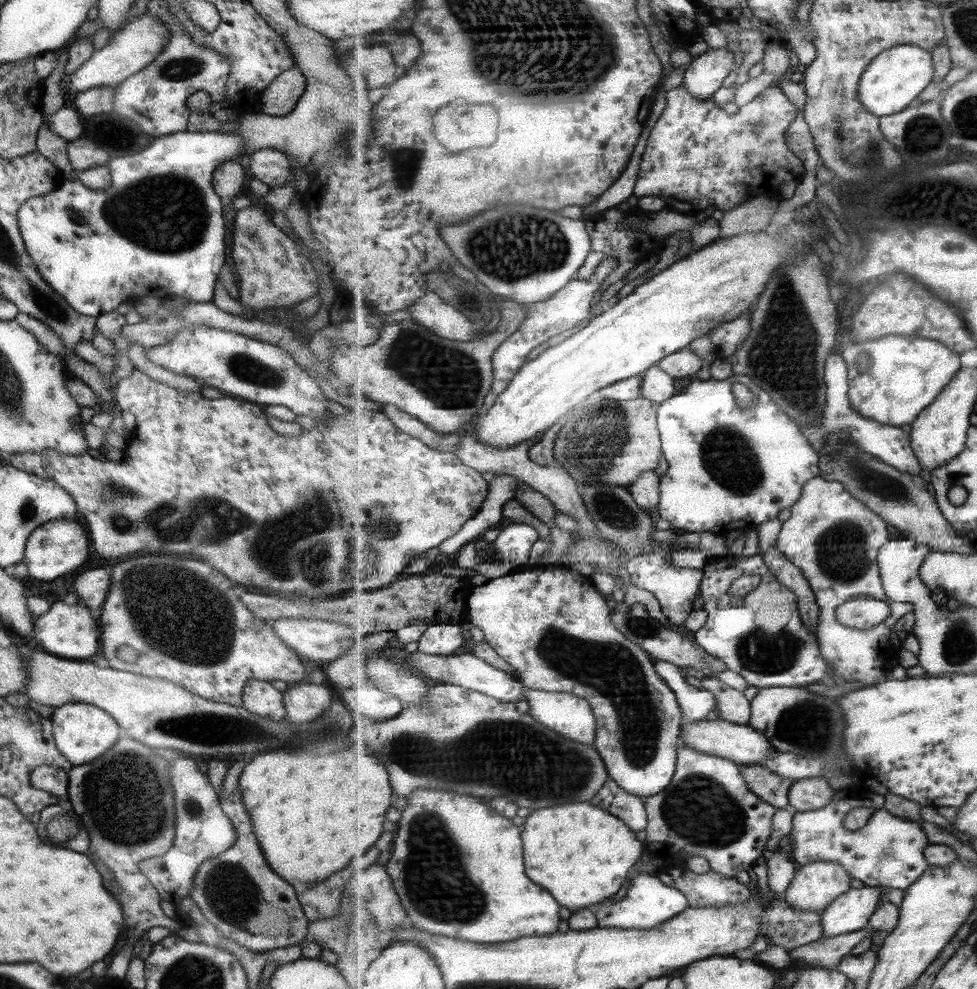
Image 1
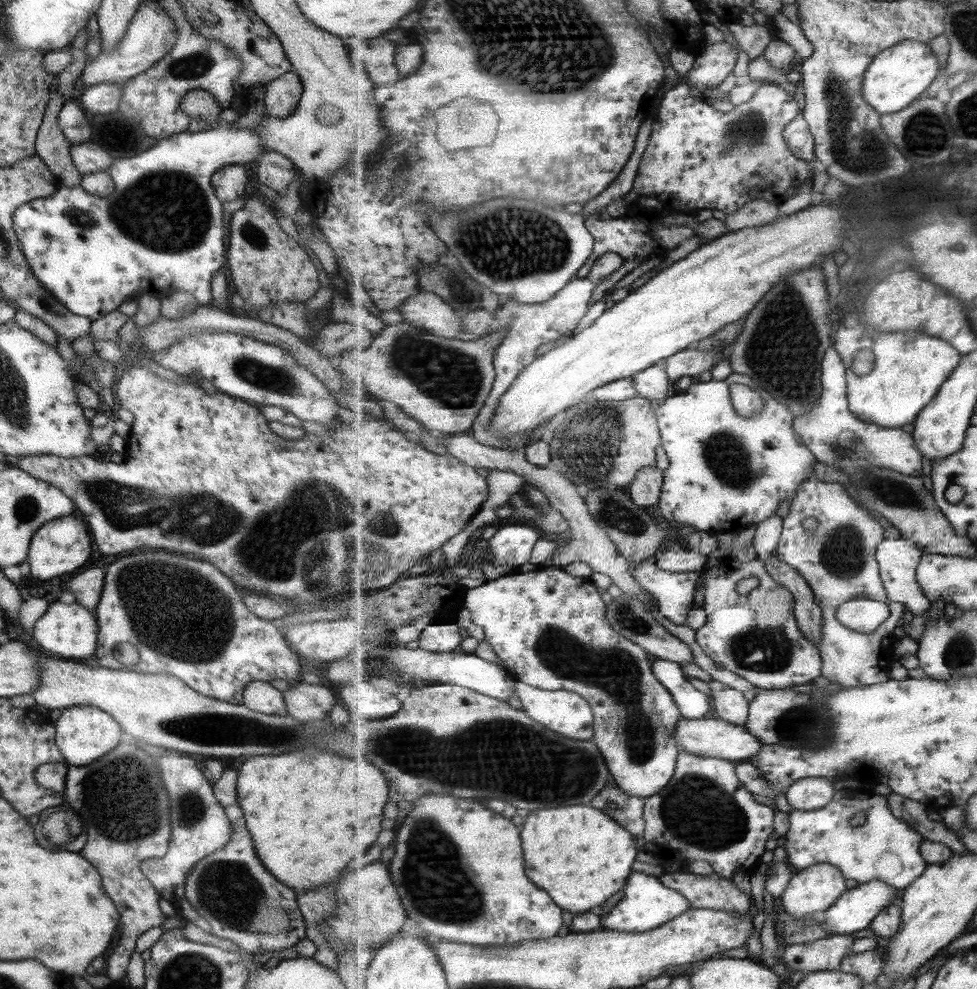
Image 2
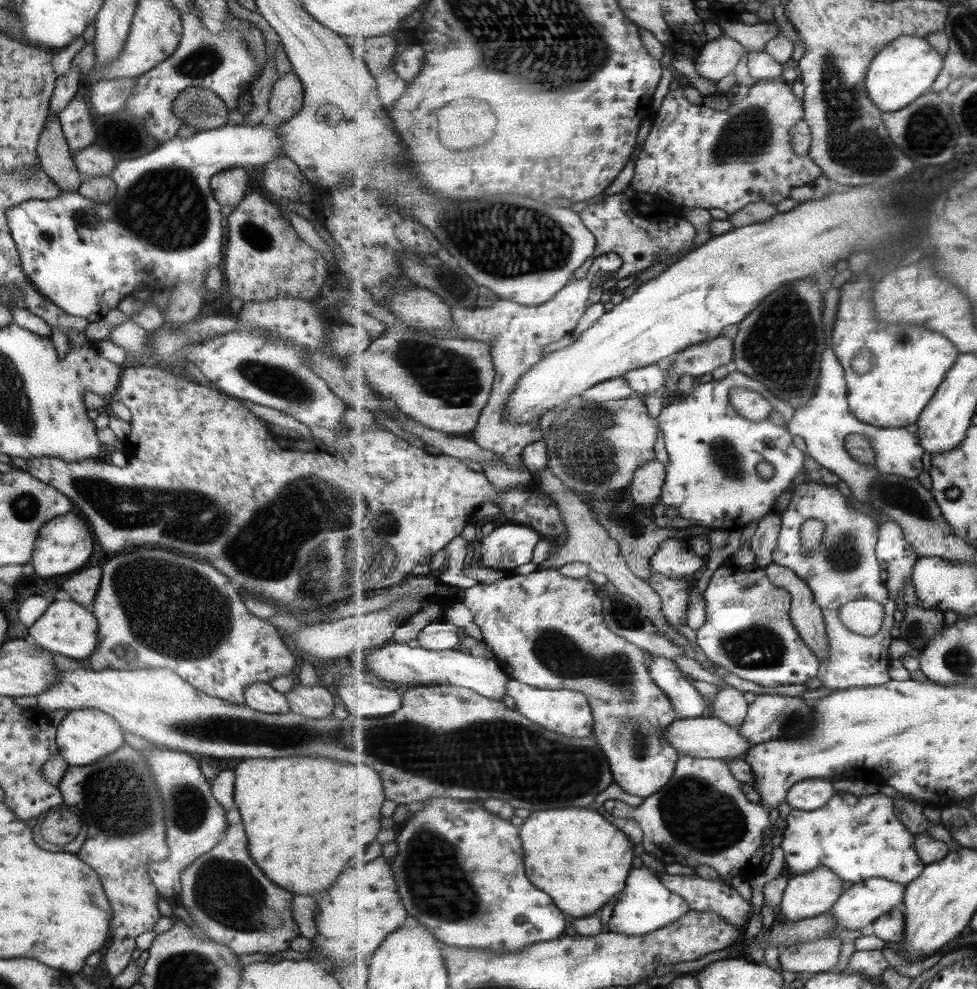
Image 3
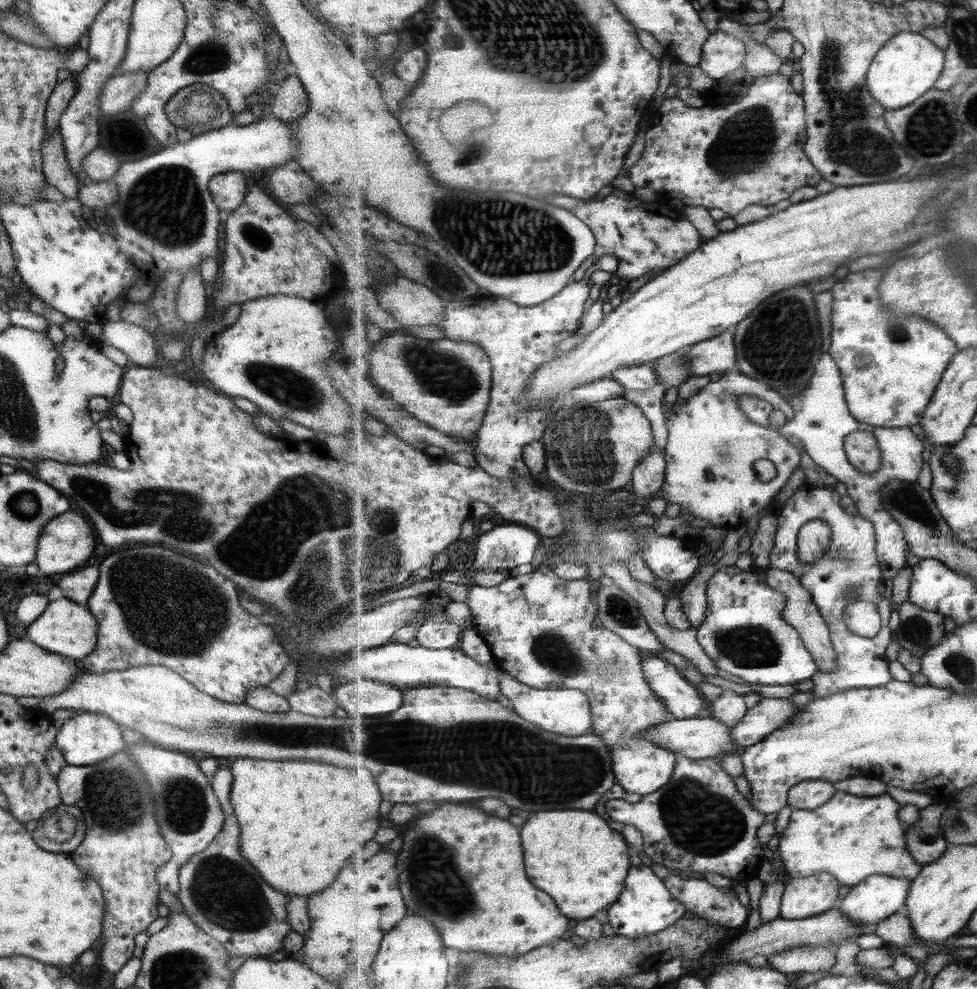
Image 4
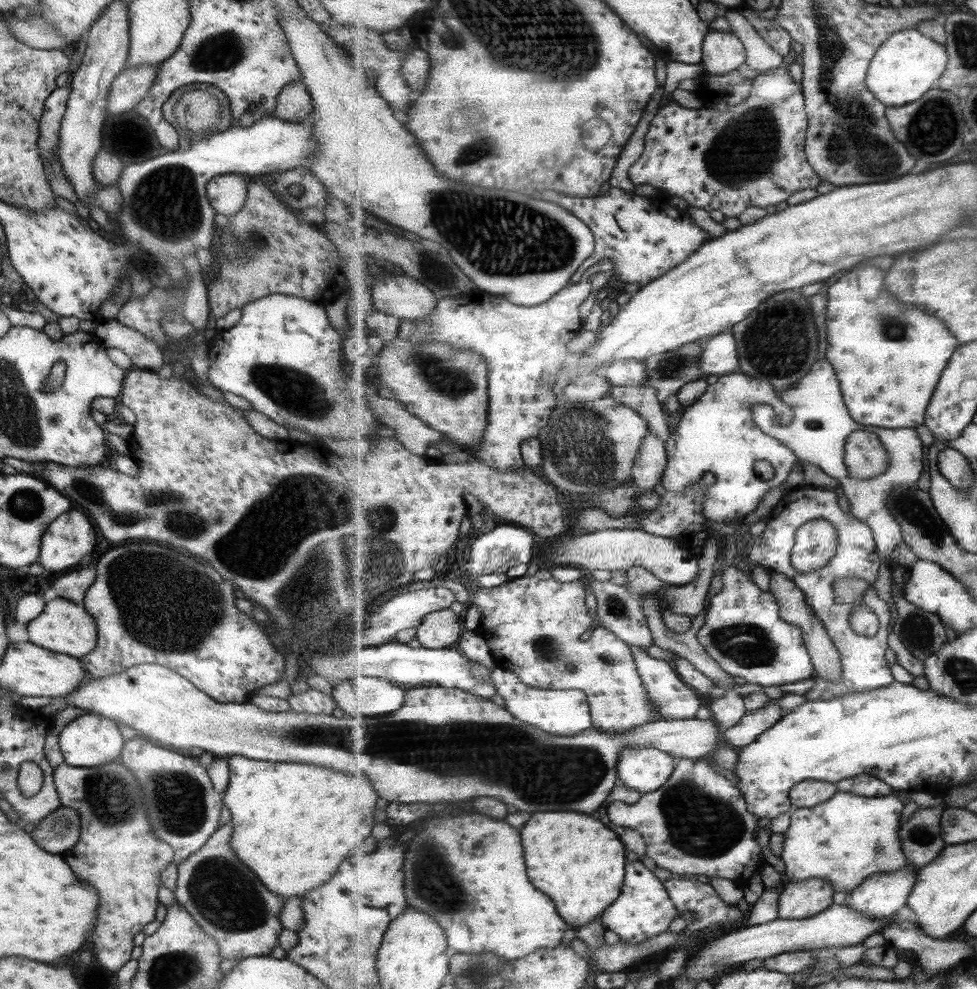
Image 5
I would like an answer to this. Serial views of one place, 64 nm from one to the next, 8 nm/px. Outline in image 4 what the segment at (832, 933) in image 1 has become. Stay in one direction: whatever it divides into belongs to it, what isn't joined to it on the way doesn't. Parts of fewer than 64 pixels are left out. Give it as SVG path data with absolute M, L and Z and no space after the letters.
M883 874L869 876L864 882L853 887L835 907L839 908L851 922L878 925L899 912L902 906L906 907L907 897L909 897L912 882L905 878L892 877Z

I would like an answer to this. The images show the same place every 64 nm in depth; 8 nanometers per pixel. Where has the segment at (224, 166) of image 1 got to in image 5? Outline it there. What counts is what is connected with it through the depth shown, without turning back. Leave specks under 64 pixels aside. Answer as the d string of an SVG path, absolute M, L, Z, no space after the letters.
M219 174L205 185L205 198L215 209L215 214L229 218L245 203L247 184L248 178L240 174Z

